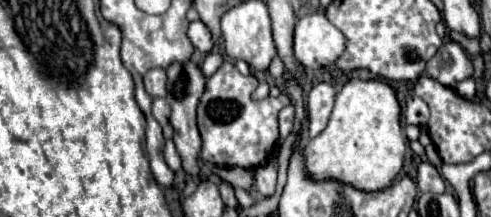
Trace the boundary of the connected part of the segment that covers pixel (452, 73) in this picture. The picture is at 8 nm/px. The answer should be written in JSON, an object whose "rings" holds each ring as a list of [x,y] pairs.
{"rings":[[[446,40],[428,62],[424,74],[454,90],[460,80],[474,76],[474,66],[472,60],[466,56],[466,50],[458,42]]]}

